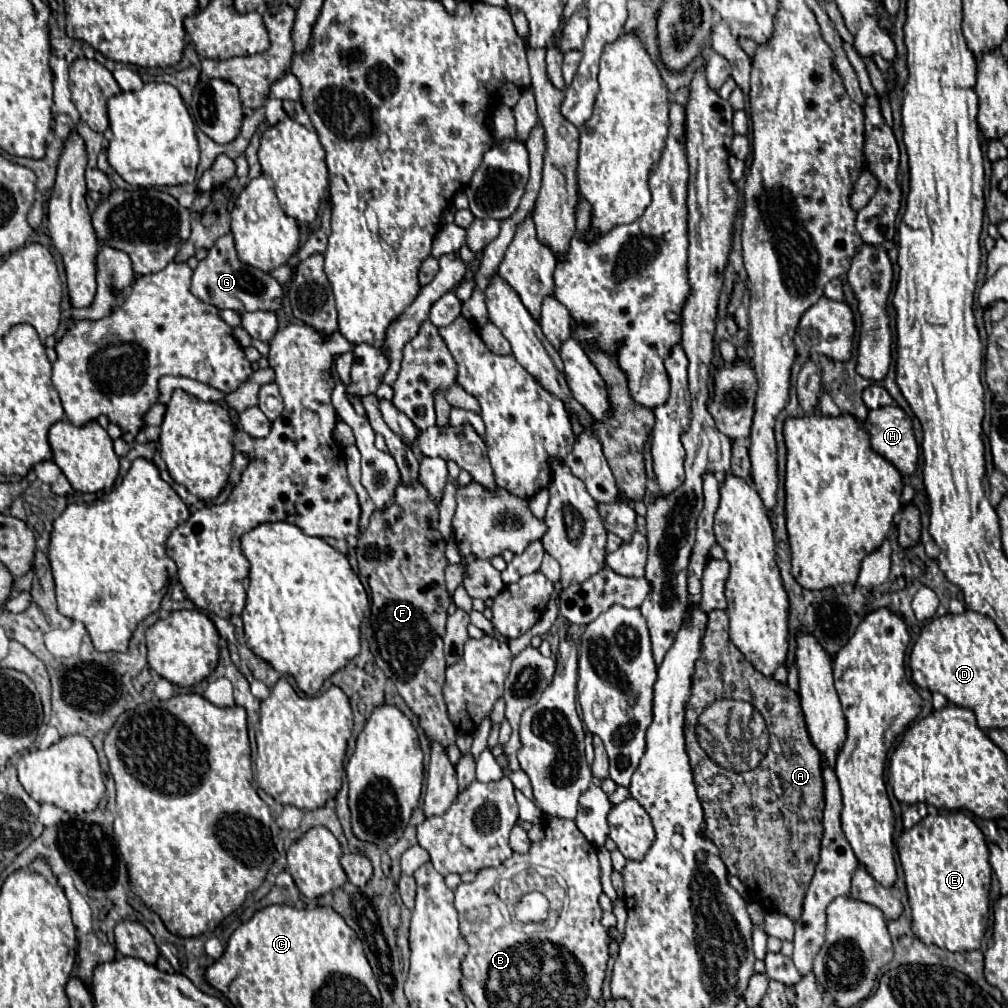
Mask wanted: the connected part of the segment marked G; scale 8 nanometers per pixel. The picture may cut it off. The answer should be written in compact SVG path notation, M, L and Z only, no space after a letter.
M231 233L223 235L209 249L209 255L203 261L199 261L199 267L192 275L191 292L205 303L209 303L217 309L231 309L237 315L251 313L257 309L269 309L275 313L281 309L281 299L283 299L281 285L269 273L249 267L237 259L235 241L233 241Z

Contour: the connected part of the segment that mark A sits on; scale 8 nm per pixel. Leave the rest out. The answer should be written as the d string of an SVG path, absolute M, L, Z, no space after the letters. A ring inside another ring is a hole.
M725 611L709 613L701 657L695 663L693 693L685 713L685 745L697 797L705 811L705 837L717 845L727 871L747 885L753 901L765 911L777 911L797 921L801 917L805 889L819 861L823 837L825 795L821 757L809 739L799 695L753 669L729 639L729 617ZM723 697L753 701L753 707L767 721L771 735L769 751L755 771L725 771L697 743L695 725L699 715L707 705Z

